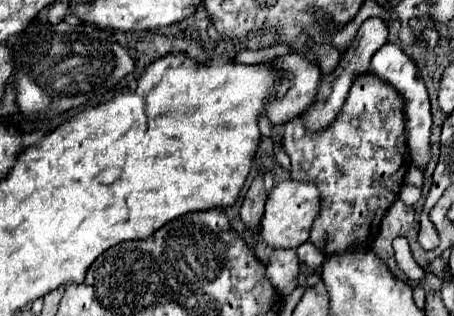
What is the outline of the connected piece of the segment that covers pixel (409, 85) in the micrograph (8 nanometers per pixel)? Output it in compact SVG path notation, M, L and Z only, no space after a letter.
M386 43L384 47L380 47L370 63L370 71L376 73L376 77L380 77L382 81L386 81L388 85L392 85L400 97L404 99L404 119L406 119L406 145L412 157L412 163L418 163L418 169L424 171L430 163L430 127L432 127L432 117L430 117L430 101L428 101L428 93L426 93L426 85L420 79L420 73L416 69L416 65L412 63L412 59L398 47L392 43Z

